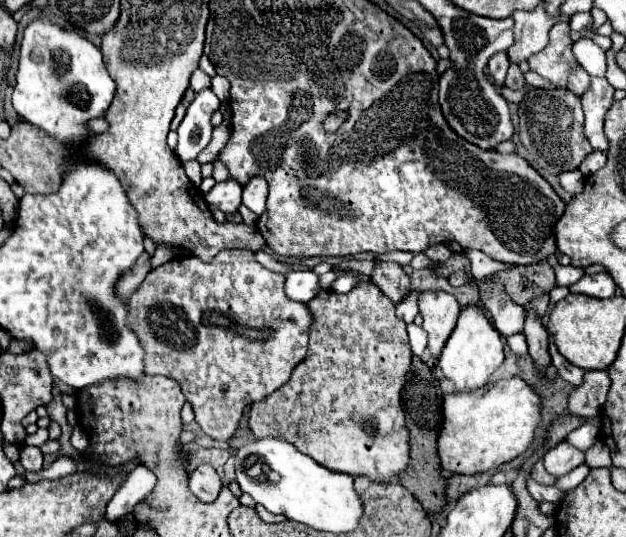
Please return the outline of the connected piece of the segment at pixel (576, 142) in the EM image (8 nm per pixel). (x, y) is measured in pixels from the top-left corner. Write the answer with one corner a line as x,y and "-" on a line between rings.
528,89
526,99
518,105
520,143
528,149
532,159
552,175
574,171
582,159
592,153
592,147
584,135
584,113
580,97
568,89

